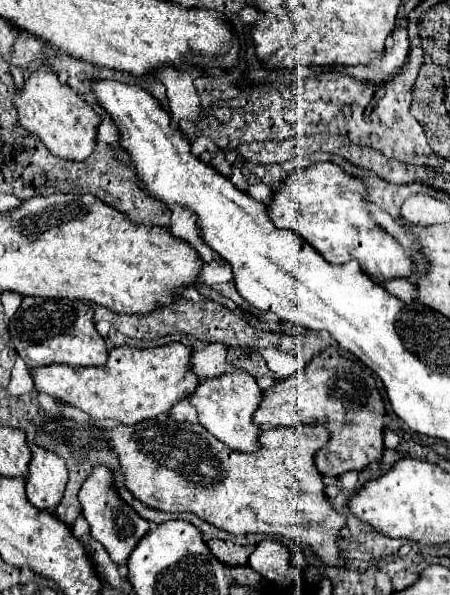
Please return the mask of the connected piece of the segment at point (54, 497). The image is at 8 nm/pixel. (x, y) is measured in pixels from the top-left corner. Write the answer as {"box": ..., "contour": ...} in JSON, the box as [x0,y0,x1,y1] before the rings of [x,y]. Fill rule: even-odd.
{"box":[26,444,68,512],"contour":[[[32,444],[30,450],[32,460],[26,476],[26,496],[34,508],[54,512],[56,504],[60,504],[60,496],[64,496],[68,468],[58,454],[42,446]]]}

